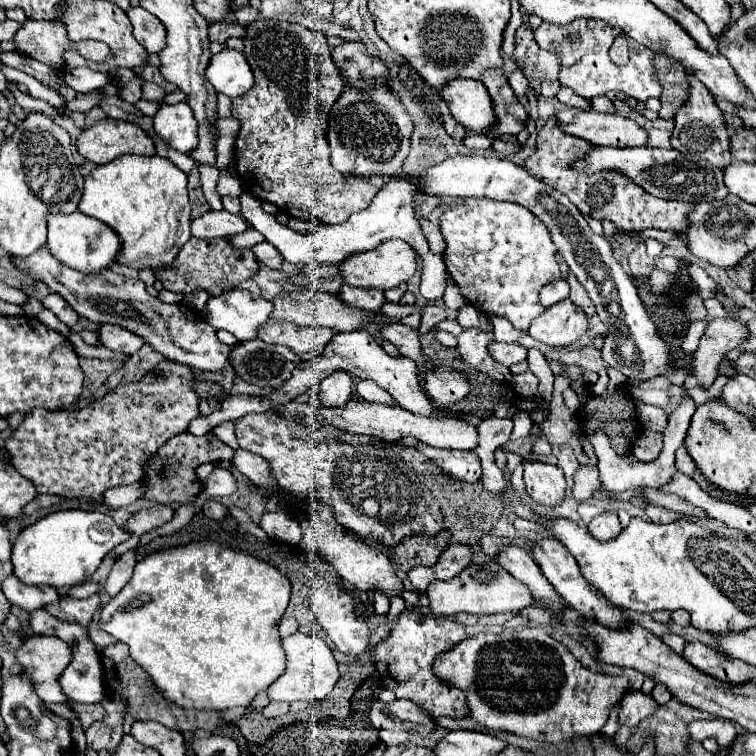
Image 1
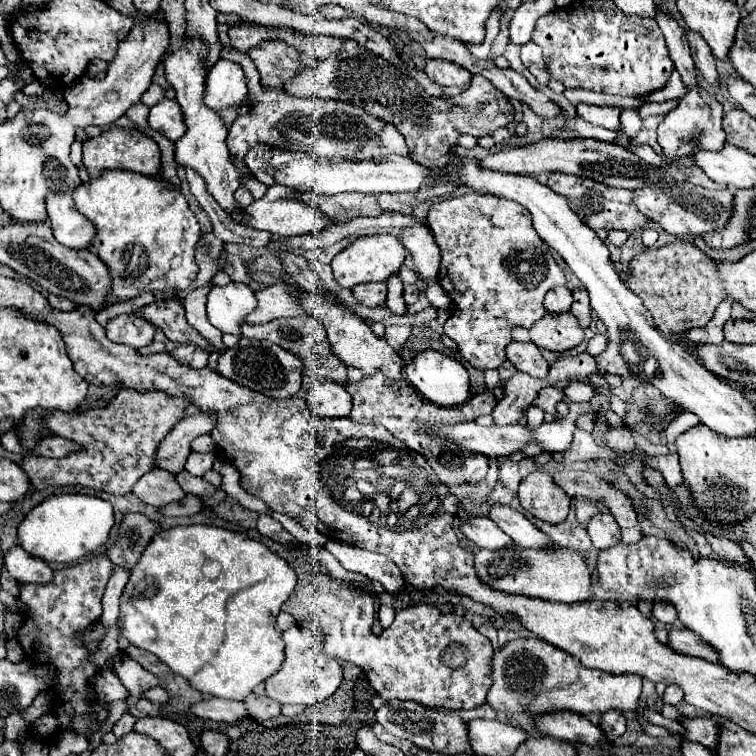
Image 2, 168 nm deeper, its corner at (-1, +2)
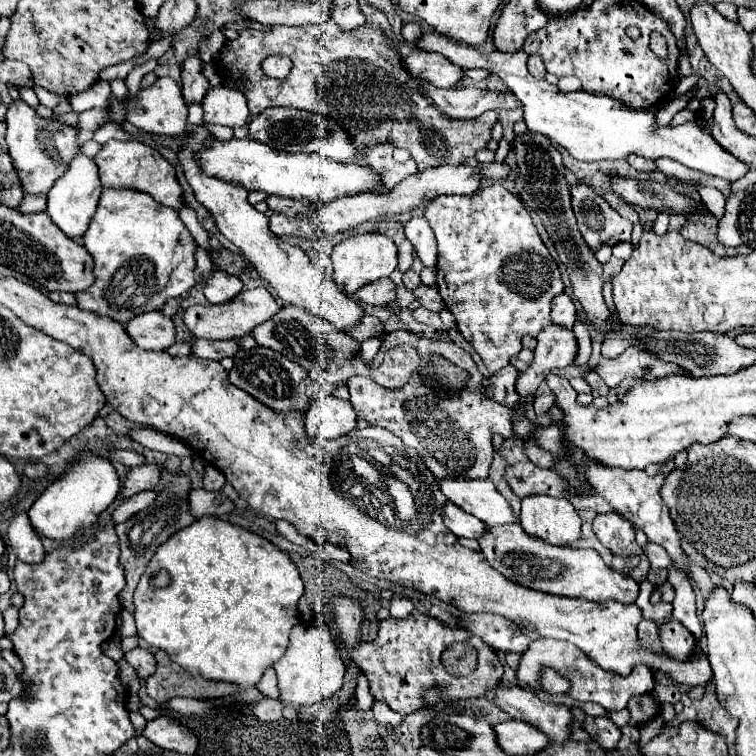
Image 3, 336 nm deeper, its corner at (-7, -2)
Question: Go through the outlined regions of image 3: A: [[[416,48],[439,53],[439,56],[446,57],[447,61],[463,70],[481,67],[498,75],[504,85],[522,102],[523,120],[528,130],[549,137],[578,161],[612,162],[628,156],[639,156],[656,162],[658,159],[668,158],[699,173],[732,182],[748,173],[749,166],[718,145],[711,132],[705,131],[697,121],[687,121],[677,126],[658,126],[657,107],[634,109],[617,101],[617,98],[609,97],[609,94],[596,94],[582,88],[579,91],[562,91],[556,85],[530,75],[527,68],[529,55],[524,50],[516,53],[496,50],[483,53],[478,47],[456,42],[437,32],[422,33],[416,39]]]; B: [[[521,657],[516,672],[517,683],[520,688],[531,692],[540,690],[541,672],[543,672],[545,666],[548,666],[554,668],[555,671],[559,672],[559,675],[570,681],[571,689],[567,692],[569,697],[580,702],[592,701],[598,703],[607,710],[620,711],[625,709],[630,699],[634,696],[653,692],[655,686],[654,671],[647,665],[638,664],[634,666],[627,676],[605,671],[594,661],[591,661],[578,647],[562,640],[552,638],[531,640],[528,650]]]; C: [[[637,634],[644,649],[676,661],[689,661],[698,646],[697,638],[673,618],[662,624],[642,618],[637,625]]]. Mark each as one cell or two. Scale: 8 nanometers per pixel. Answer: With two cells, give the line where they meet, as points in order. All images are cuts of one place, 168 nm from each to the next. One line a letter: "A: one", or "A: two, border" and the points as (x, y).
A: one
B: one
C: two, border (659, 624), (657, 627), (658, 639), (665, 655)

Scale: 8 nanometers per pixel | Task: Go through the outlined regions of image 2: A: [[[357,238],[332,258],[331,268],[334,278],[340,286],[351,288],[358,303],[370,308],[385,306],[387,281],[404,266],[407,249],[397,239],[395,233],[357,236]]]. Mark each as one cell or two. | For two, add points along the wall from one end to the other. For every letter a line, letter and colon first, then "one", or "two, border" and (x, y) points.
A: two, border (386, 283), (379, 281), (368, 282), (356, 284), (351, 288)

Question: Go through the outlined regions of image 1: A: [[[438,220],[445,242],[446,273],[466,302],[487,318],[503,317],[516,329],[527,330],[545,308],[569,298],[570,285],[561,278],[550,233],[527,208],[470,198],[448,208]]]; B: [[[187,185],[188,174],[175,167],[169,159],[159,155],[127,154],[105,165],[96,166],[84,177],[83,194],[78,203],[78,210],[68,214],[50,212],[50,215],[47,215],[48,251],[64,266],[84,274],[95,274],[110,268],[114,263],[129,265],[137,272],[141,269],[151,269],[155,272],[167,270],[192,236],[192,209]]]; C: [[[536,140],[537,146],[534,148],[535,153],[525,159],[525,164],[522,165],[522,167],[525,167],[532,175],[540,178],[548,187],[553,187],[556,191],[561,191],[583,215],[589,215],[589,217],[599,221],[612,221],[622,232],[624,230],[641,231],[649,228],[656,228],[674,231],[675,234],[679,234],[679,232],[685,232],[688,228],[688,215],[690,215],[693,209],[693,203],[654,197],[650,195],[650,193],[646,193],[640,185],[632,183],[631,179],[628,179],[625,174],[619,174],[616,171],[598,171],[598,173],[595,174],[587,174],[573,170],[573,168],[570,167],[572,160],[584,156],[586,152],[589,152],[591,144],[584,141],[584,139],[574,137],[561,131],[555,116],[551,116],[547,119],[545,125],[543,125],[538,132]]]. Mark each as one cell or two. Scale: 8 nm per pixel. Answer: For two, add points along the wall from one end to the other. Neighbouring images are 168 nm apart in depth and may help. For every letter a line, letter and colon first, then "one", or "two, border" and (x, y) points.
A: two, border (560, 278), (549, 282), (540, 291), (539, 299), (544, 308)
B: two, border (77, 210), (104, 222), (118, 236), (120, 244), (115, 262)
C: one

